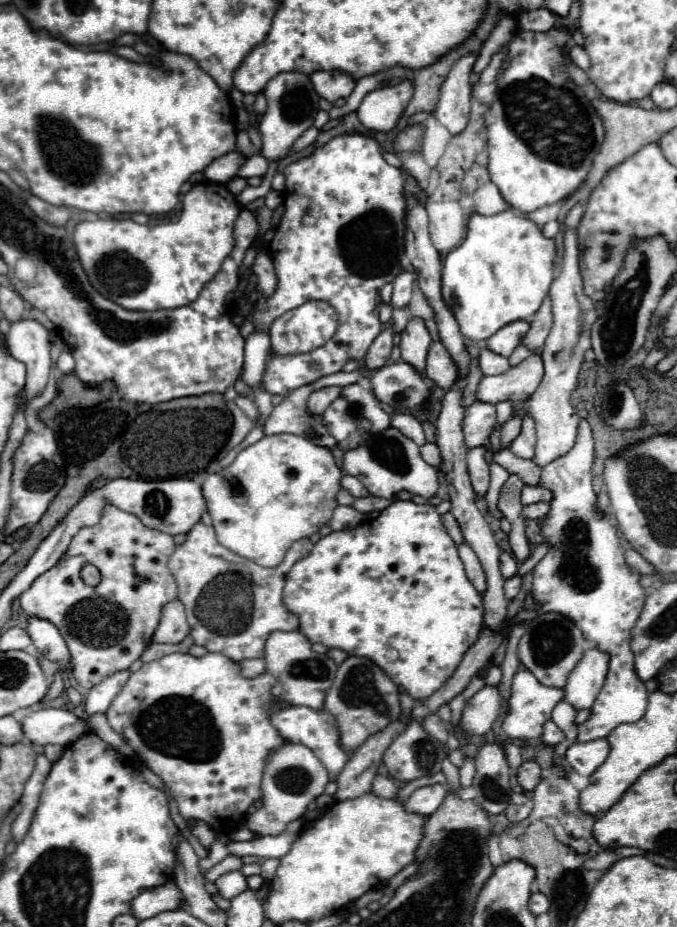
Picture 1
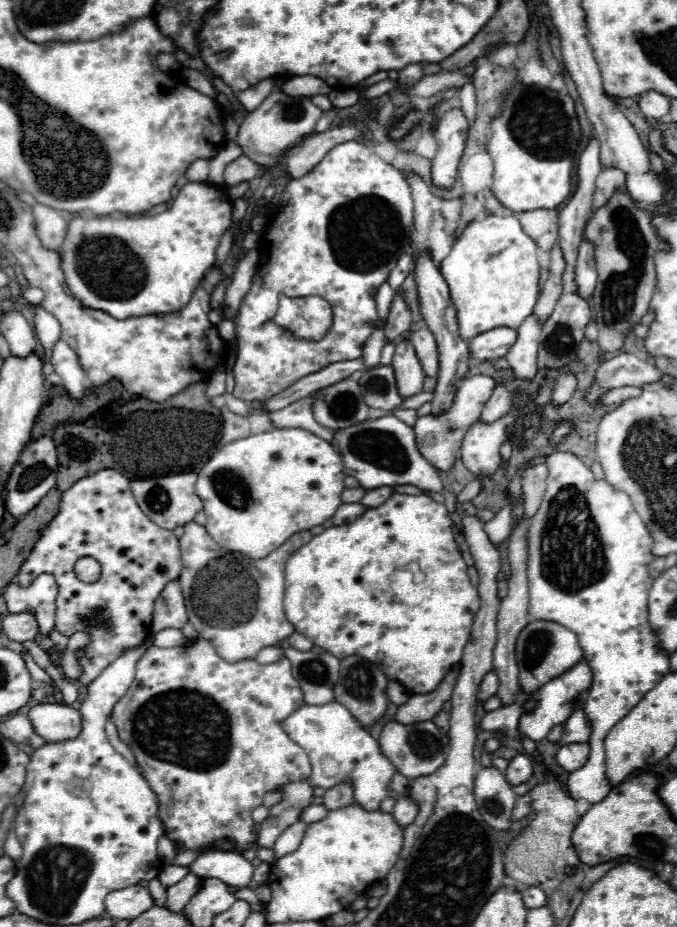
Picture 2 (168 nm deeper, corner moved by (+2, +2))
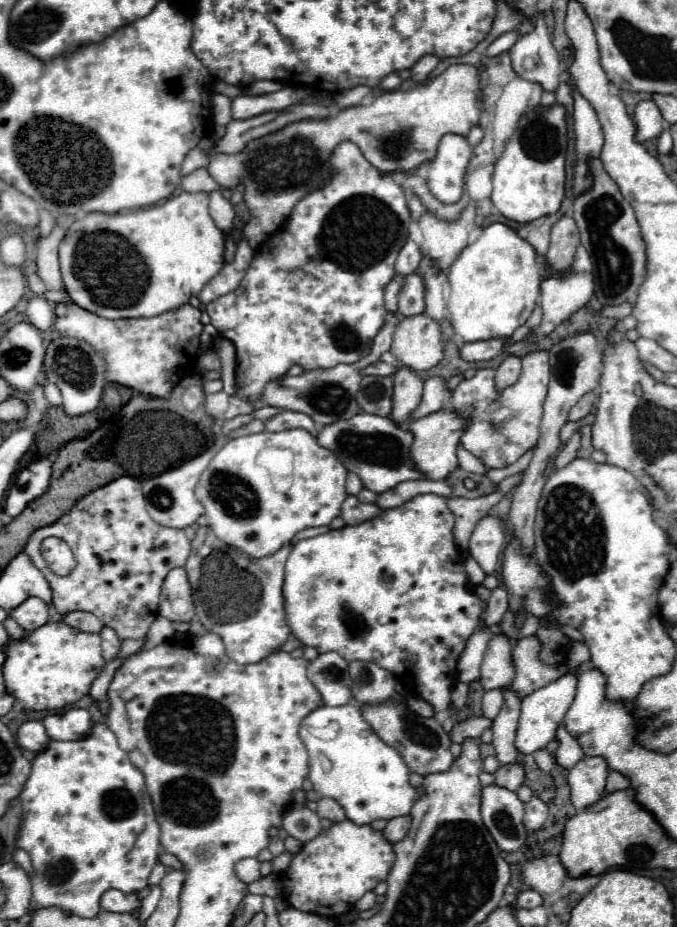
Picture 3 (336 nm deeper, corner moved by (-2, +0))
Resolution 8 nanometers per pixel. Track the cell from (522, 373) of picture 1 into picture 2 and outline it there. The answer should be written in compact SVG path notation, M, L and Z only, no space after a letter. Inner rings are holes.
M472 375L472 377L466 377L464 381L460 381L458 385L458 395L454 399L454 405L442 413L442 415L426 415L426 417L420 417L414 425L414 431L418 433L416 437L416 443L418 443L418 449L420 453L440 471L448 471L454 461L456 461L456 455L458 455L458 449L460 449L460 443L462 443L462 437L464 433L470 429L472 423L478 421L480 413L482 413L482 407L484 403L492 397L494 393L494 387L498 383L488 377L488 375Z

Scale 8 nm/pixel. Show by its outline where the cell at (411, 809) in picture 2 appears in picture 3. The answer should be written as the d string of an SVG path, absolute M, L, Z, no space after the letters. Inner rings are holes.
M396 817L396 819L390 819L388 825L384 827L382 835L388 843L398 843L404 839L404 835L408 833L408 827L410 827L410 817Z

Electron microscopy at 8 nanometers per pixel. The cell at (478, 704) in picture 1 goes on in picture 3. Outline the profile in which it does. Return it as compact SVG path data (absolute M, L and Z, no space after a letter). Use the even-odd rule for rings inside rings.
M494 635L488 641L488 649L482 661L482 677L480 683L486 691L504 689L514 679L514 663L512 663L512 645L506 635Z

